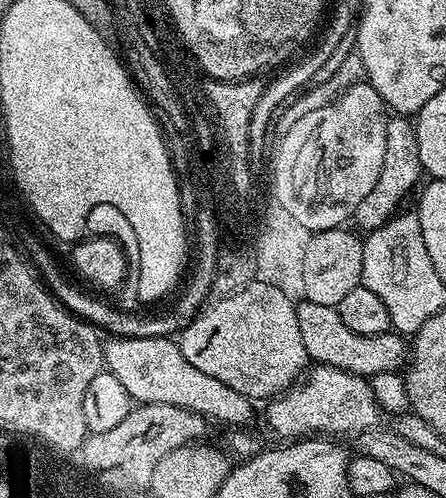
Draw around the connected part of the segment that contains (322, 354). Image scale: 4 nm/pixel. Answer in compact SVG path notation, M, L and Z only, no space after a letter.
M297 301L296 316L302 344L306 344L306 352L313 363L345 370L357 374L359 378L372 379L378 373L399 371L399 366L403 367L409 357L410 346L405 335L389 332L378 336L358 336L358 332L350 332L350 328L342 324L342 316L335 306Z

